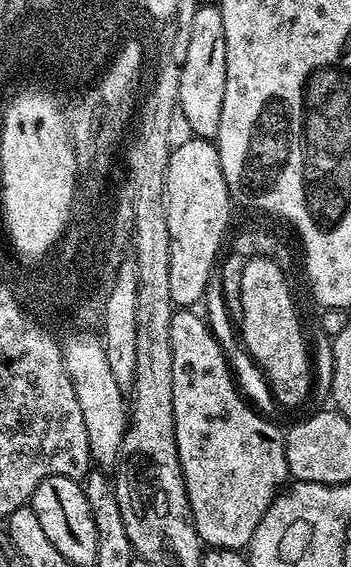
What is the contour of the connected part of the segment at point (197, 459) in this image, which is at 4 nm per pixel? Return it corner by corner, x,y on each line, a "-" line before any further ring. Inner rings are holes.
196,311
173,312
170,323
170,351
174,355
174,423
180,466
201,542
214,549
244,551
252,544
252,536
258,523
262,523
262,515
266,515
272,500
289,480
285,434
241,396
225,350
216,341
207,320
199,312
192,312

